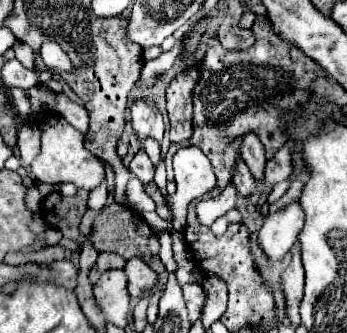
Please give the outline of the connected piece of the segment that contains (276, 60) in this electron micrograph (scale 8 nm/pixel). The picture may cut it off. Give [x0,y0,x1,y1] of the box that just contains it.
[166,16,326,198]

